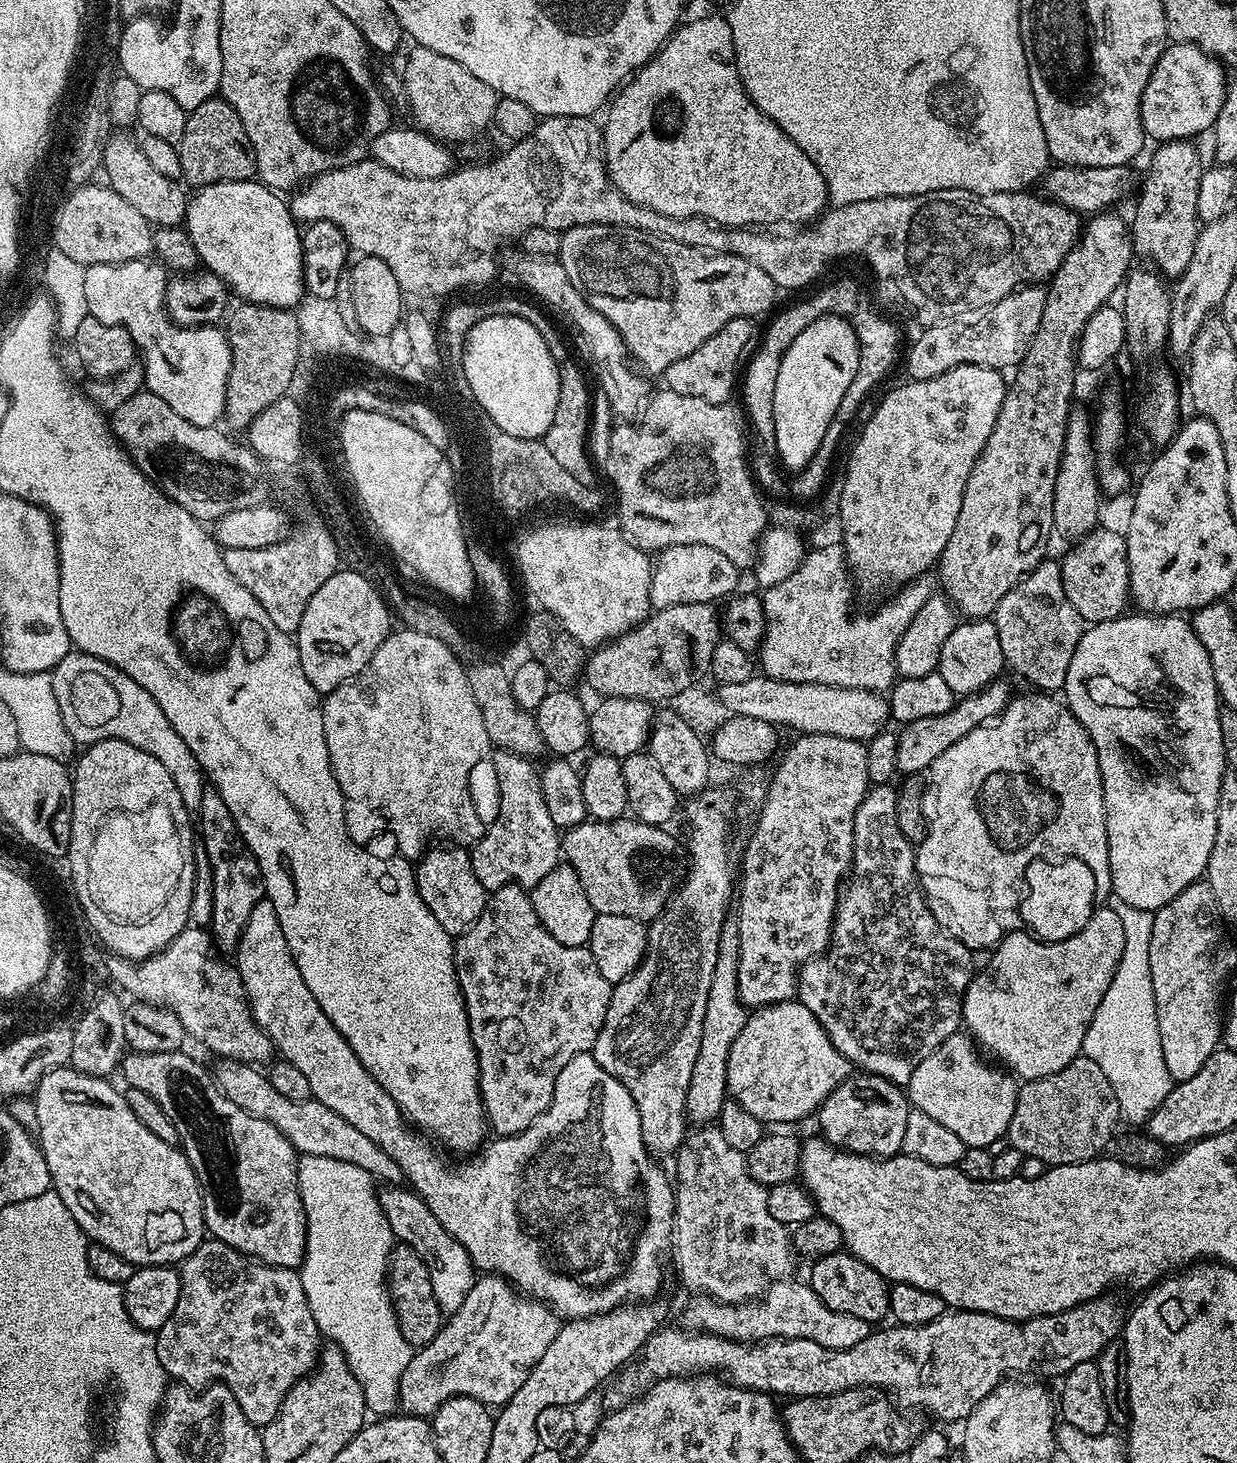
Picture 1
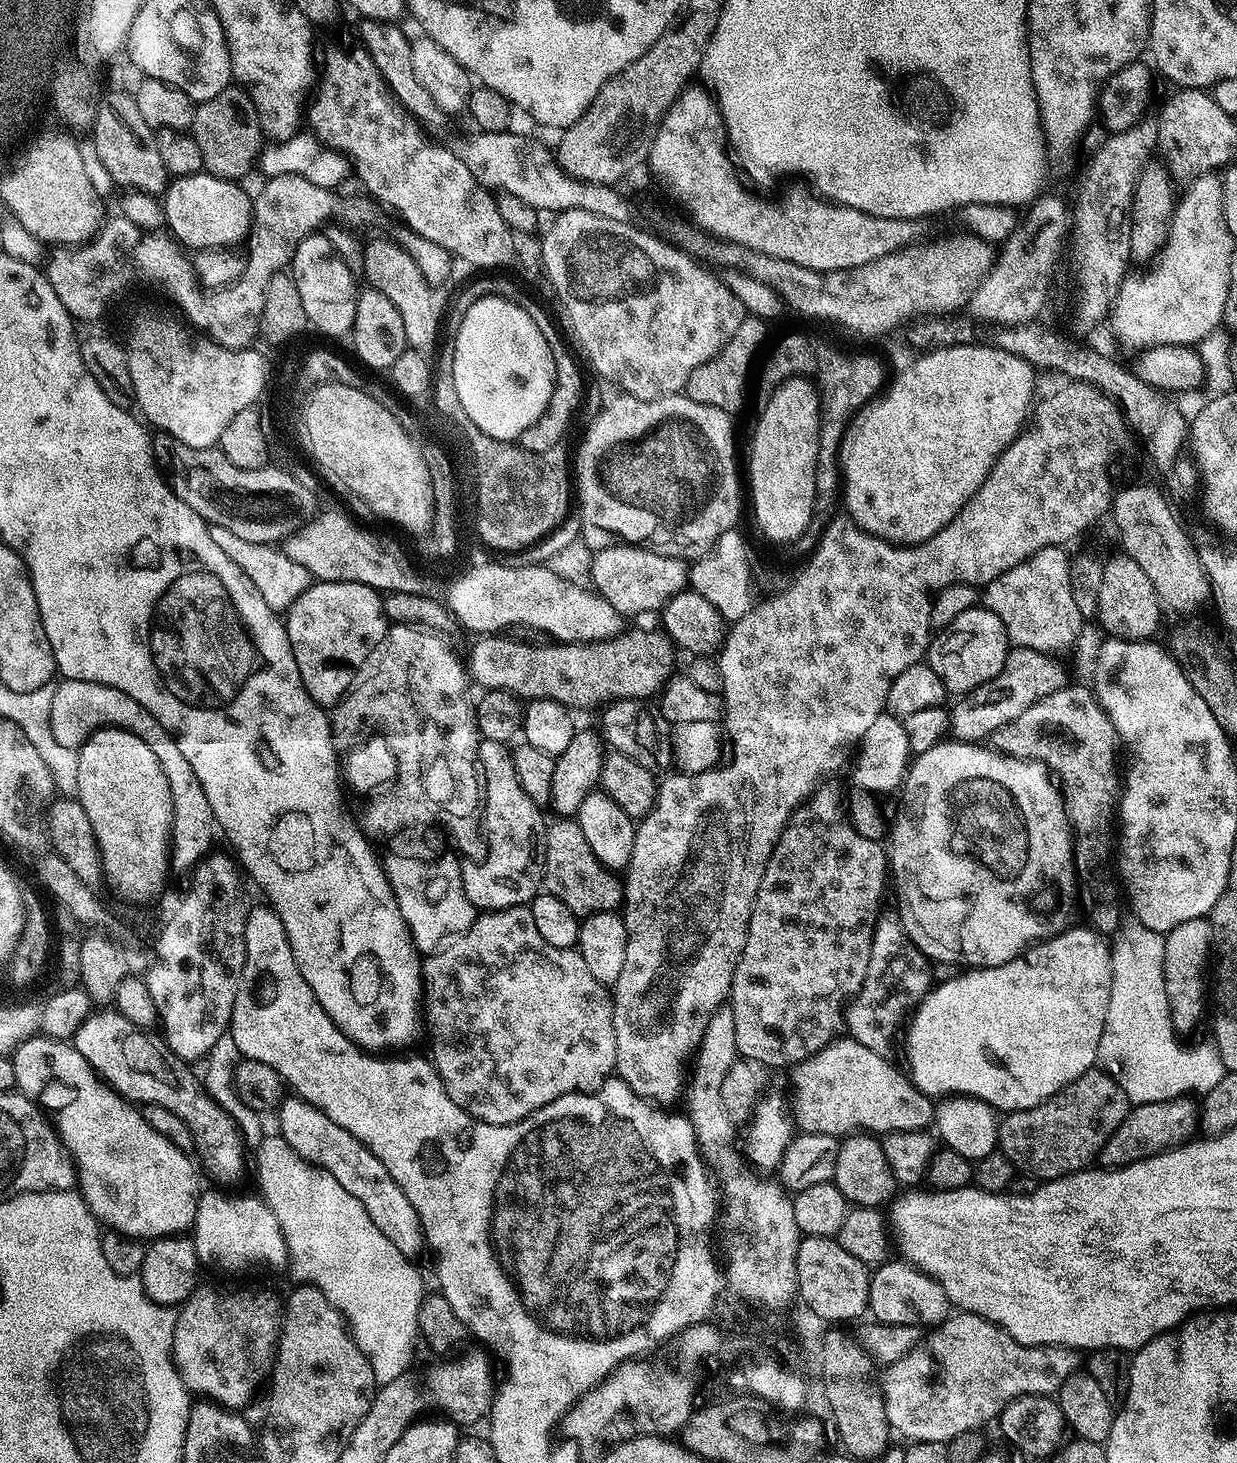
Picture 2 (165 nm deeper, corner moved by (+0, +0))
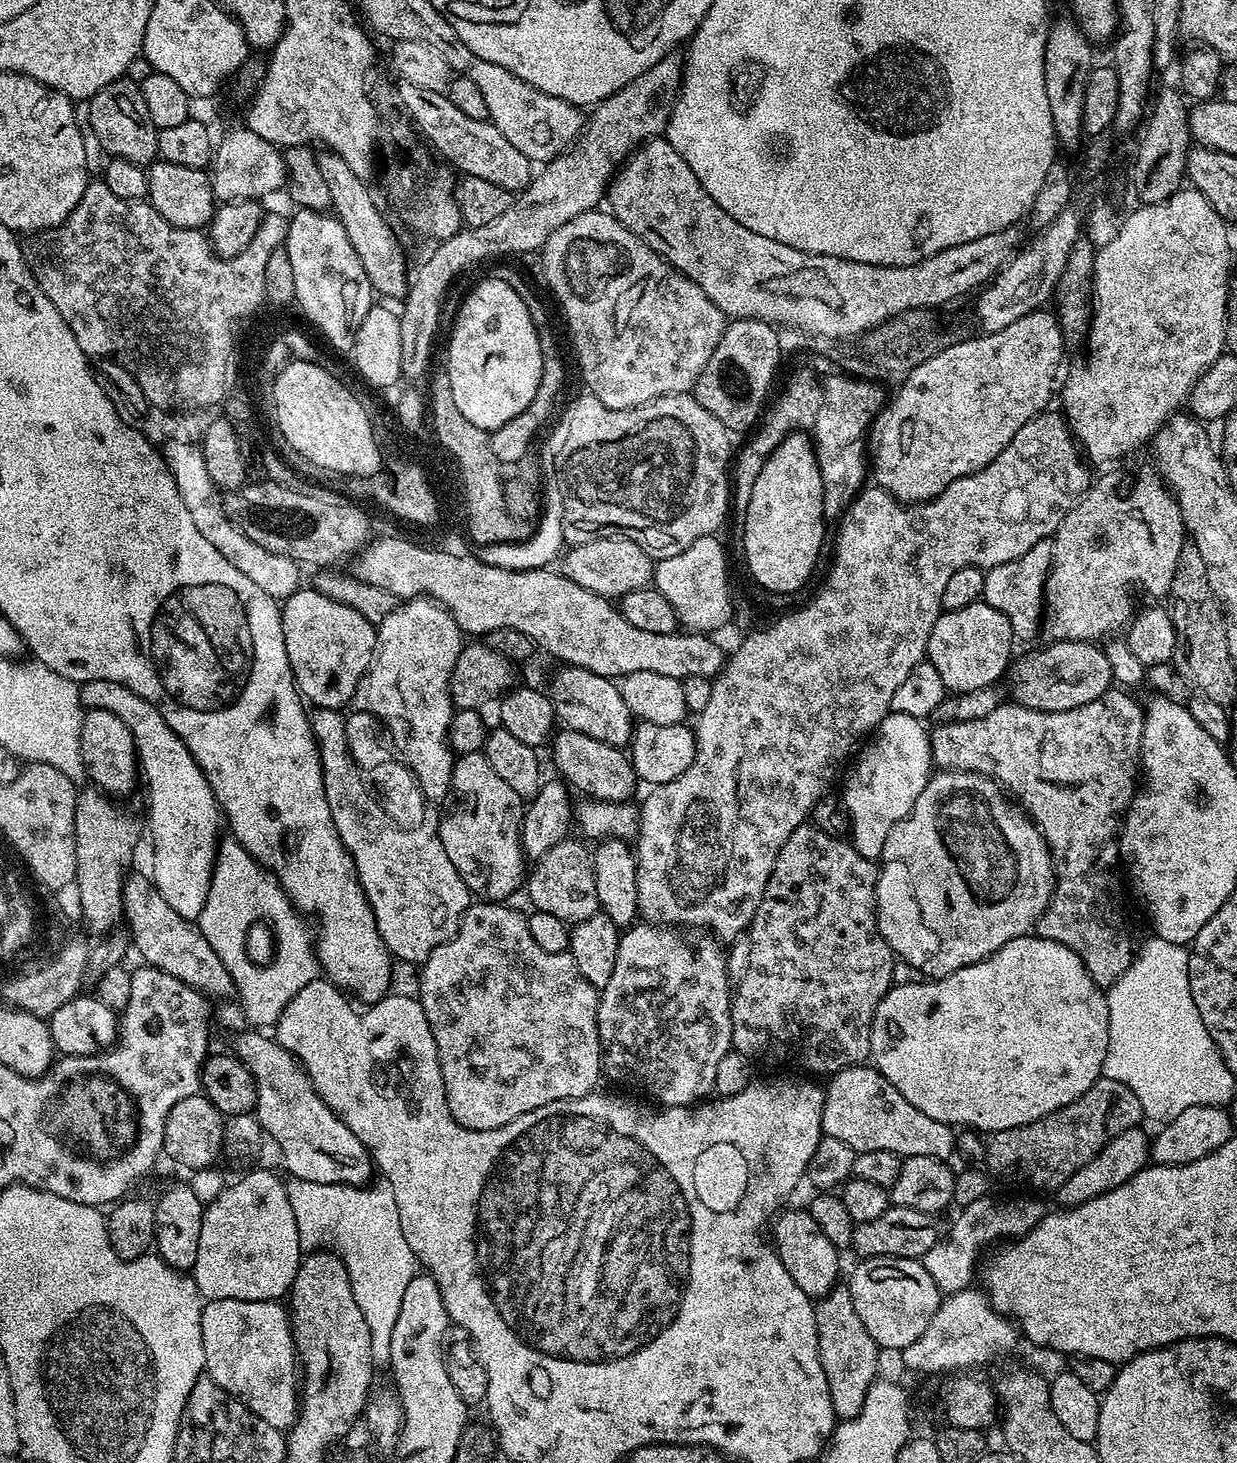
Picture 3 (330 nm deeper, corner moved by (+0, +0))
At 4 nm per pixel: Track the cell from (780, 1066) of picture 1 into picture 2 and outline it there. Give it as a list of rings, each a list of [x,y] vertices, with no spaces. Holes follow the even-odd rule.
[[[837,1038],[820,1052],[801,1061],[791,1069],[792,1108],[794,1124],[801,1133],[817,1132],[827,1136],[843,1138],[857,1130],[870,1134],[901,1132],[902,1130],[927,1129],[934,1120],[934,1104],[903,1071],[891,1064],[888,1056],[879,1056],[874,1050],[862,1046],[851,1038]]]

